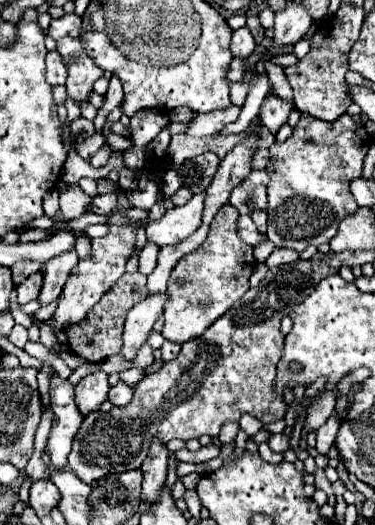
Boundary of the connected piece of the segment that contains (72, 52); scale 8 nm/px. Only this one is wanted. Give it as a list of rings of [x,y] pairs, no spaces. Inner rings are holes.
[[[63,37],[57,41],[57,53],[63,57],[63,63],[67,65],[67,95],[77,101],[83,103],[87,101],[93,83],[103,77],[103,69],[91,61],[83,49],[81,39],[73,39],[73,37]]]

